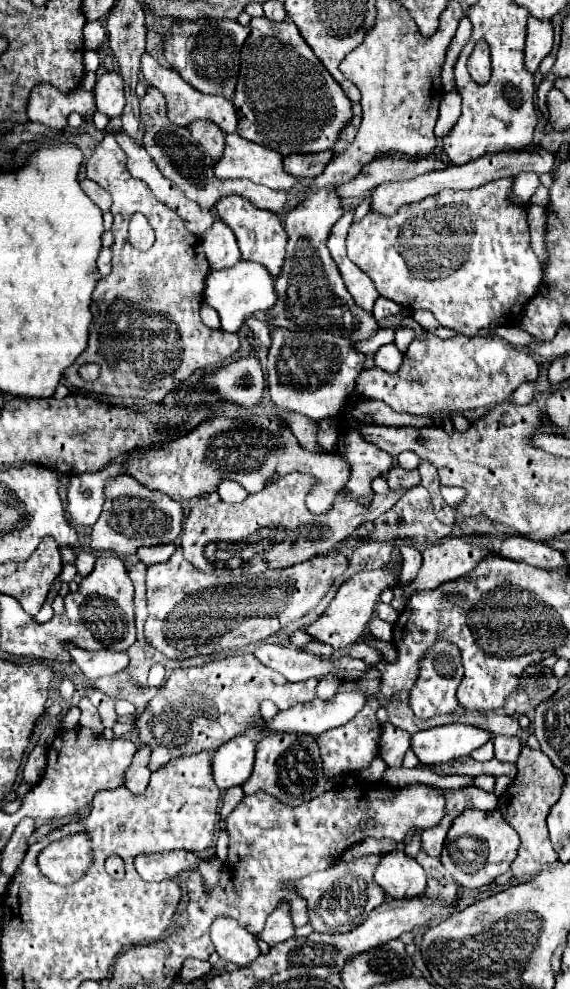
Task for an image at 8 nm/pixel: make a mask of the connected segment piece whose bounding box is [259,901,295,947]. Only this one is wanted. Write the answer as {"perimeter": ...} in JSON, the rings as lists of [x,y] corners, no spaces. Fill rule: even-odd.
{"perimeter":[[[283,901],[283,905],[279,905],[275,909],[275,913],[271,913],[267,917],[267,923],[265,923],[265,929],[263,933],[259,935],[259,939],[263,939],[265,943],[269,943],[271,947],[277,945],[277,943],[283,943],[287,939],[295,937],[295,925],[291,921],[291,909],[289,909],[289,903]]]}

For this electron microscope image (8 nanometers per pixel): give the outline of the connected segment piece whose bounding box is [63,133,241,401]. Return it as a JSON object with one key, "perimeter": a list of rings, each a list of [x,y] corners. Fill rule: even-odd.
{"perimeter":[[[105,133],[103,141],[97,145],[85,165],[87,177],[113,197],[113,267],[93,291],[89,345],[79,359],[65,369],[63,377],[67,385],[91,393],[161,401],[193,371],[225,361],[241,347],[241,343],[237,335],[203,325],[199,309],[203,303],[209,265],[203,257],[201,241],[187,233],[183,221],[179,221],[179,215],[171,213],[171,209],[165,209],[165,205],[153,197],[151,189],[147,189],[143,181],[131,177],[125,159],[127,157],[115,141],[115,135]],[[135,213],[143,213],[149,219],[157,237],[147,253],[133,249],[127,239],[127,227]],[[141,279],[147,279],[153,285],[147,297],[143,297]],[[83,363],[101,365],[101,375],[97,381],[85,383],[77,375],[77,369]]]}

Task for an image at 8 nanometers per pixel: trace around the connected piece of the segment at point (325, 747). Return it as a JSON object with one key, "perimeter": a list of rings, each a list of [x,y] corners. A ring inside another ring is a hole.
{"perimeter":[[[369,695],[363,709],[353,717],[347,725],[331,729],[317,737],[319,755],[323,761],[323,775],[327,779],[337,777],[337,767],[369,767],[369,763],[375,759],[379,749],[379,737],[381,737],[381,725],[375,717],[375,711],[381,707],[379,699],[375,695]]]}

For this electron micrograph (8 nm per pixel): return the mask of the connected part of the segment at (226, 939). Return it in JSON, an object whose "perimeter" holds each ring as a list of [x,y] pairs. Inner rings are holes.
{"perimeter":[[[215,917],[211,923],[211,941],[221,959],[235,963],[237,967],[245,967],[259,957],[257,937],[247,933],[235,919],[231,917]]]}

